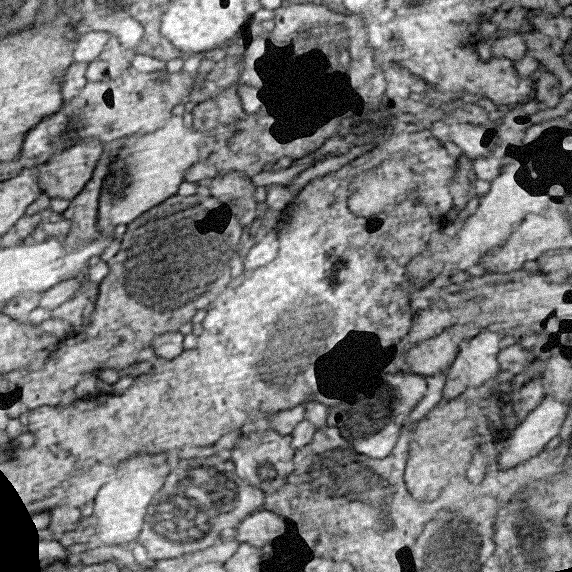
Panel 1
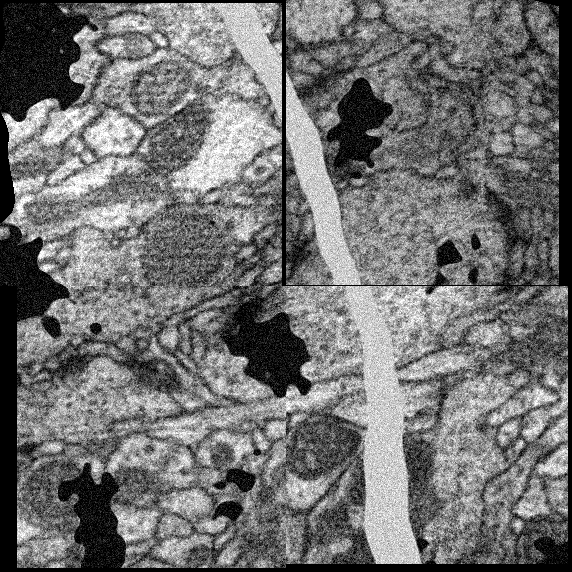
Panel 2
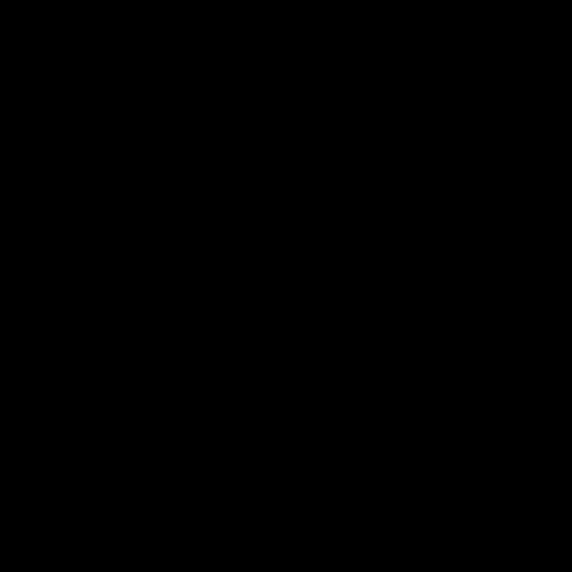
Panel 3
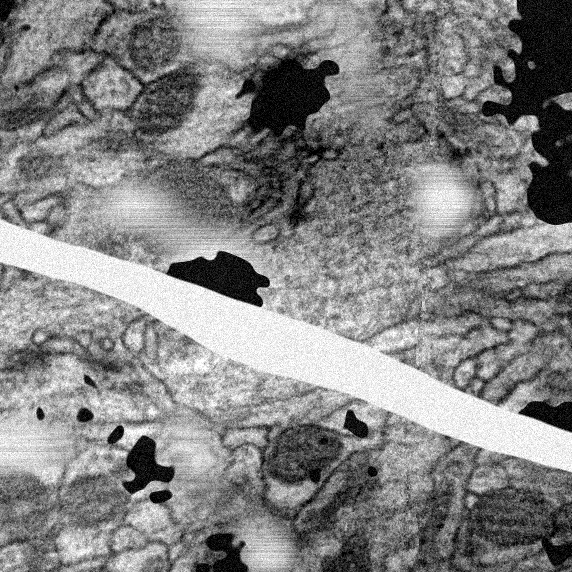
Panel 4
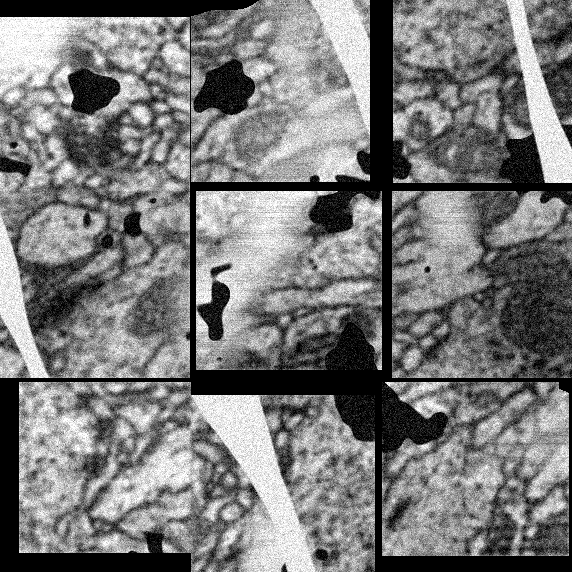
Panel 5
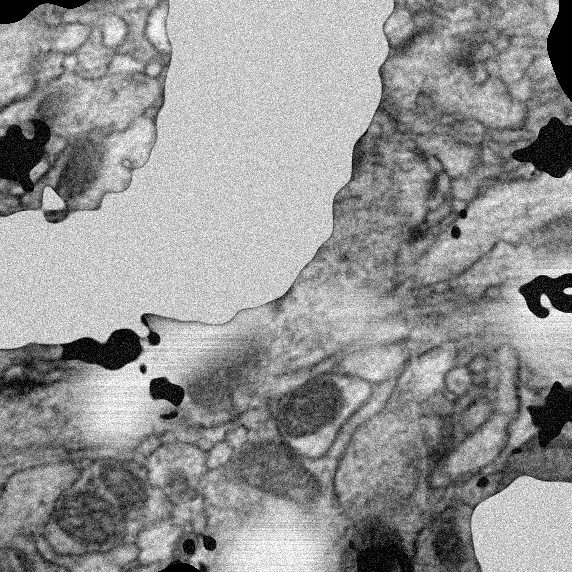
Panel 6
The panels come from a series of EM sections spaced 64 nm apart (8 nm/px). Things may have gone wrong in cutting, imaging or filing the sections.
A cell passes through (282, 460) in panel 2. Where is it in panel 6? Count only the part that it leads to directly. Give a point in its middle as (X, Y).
(237, 437)

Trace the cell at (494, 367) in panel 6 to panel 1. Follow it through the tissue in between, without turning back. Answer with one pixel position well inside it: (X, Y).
(559, 382)

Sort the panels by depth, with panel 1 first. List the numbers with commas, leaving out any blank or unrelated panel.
1, 6, 5, 4, 2

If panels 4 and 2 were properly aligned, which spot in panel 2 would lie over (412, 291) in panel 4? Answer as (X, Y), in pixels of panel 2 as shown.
(456, 317)

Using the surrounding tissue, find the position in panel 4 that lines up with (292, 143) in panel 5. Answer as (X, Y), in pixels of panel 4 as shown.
(178, 61)

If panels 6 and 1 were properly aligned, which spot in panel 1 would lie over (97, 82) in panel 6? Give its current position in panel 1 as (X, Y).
(122, 87)

